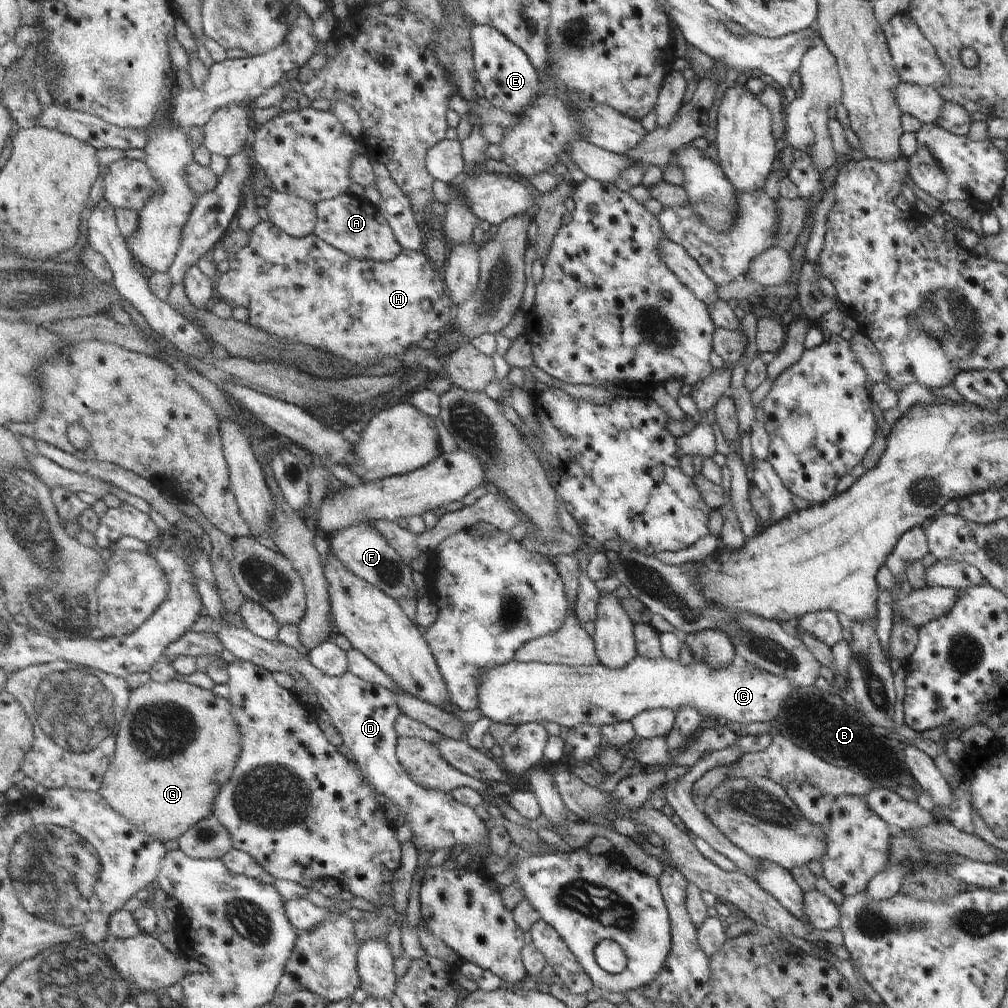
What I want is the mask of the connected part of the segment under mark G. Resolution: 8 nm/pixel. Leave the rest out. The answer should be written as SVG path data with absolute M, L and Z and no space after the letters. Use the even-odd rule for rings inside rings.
M171 679L165 683L149 681L145 686L132 691L128 710L120 721L116 744L116 757L104 778L104 785L100 793L109 802L110 806L120 811L125 818L129 818L129 822L133 822L135 826L141 826L141 830L147 830L149 834L153 834L153 838L159 838L164 843L175 840L175 838L181 838L181 835L185 834L191 826L195 826L197 822L215 815L217 795L225 784L231 780L231 777L235 776L237 763L241 758L241 728L237 718L233 716L233 706L230 699L221 698L212 690L203 689L179 679Z

